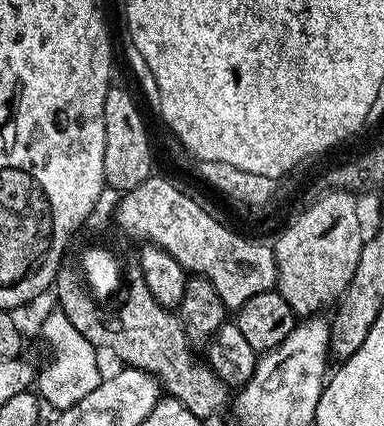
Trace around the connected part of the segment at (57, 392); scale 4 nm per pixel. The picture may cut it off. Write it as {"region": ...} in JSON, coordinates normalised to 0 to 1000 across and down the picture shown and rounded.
{"region":[[[138,728],[109,756],[107,779],[138,824],[138,847],[130,850],[128,864],[112,866],[109,873],[104,866],[91,892],[94,918],[125,955],[130,948],[133,955],[148,958],[146,962],[167,962],[195,953],[208,939],[227,934],[227,925],[237,925],[247,906],[263,901],[268,871],[263,873],[263,854],[253,847],[255,819],[237,803],[227,803],[227,793],[216,793],[216,784],[195,775],[195,765],[185,765],[185,756],[174,756],[174,737],[154,728]]]}

